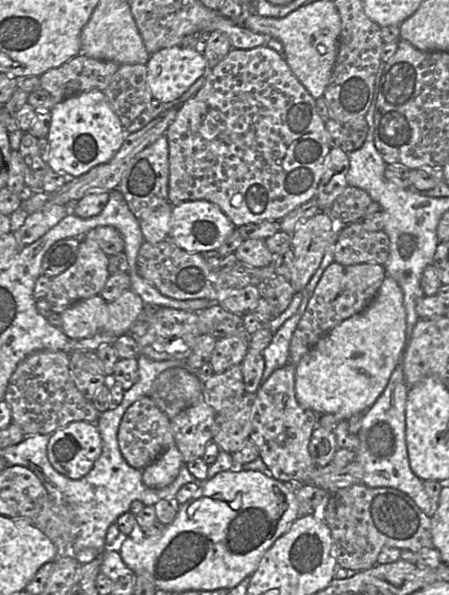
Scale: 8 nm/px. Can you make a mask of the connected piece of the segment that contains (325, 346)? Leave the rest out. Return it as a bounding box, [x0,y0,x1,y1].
[295,275,405,420]

